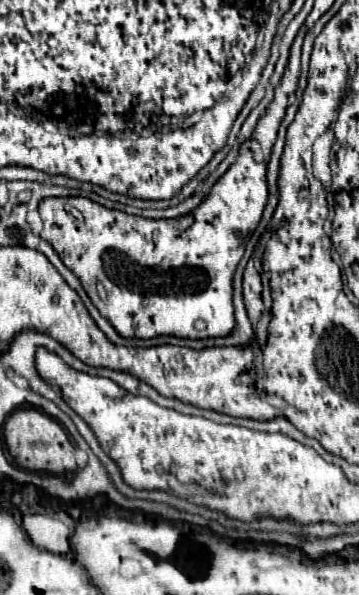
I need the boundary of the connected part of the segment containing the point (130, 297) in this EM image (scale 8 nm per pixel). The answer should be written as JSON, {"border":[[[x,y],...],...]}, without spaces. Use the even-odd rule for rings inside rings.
{"border":[[[243,142],[237,162],[217,180],[211,194],[191,212],[189,226],[175,226],[175,220],[147,220],[129,216],[81,196],[45,198],[39,204],[39,214],[43,218],[41,238],[55,248],[63,264],[81,280],[101,316],[107,318],[123,338],[155,338],[163,334],[179,338],[223,338],[235,328],[233,272],[267,204],[269,190],[265,172],[267,166],[257,164],[253,160],[249,142]],[[65,206],[73,206],[77,212],[67,212]],[[97,280],[107,290],[105,300],[99,300],[95,290]]]}

